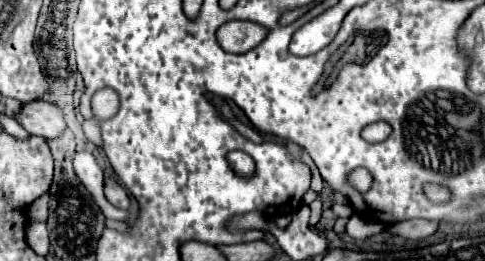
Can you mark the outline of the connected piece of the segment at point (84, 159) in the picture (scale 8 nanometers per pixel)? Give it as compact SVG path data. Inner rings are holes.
M81 151L75 155L73 159L73 169L77 179L83 183L83 187L89 191L89 195L93 197L93 201L99 205L101 213L109 219L117 219L117 221L125 221L127 213L113 207L105 195L103 195L103 169L99 167L97 159L93 157L93 153L89 151Z

